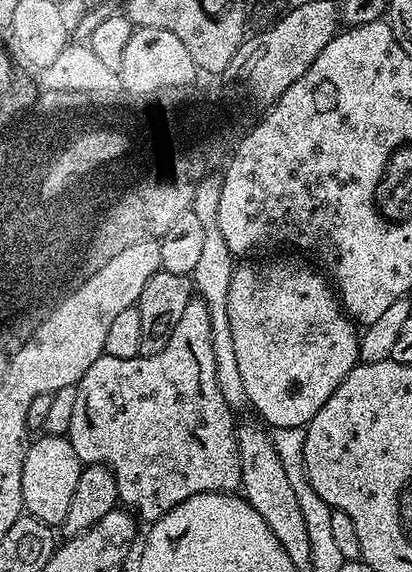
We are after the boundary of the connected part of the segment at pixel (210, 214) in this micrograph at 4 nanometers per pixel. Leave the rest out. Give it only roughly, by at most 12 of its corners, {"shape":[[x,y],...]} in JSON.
{"shape":[[221,177],[201,178],[191,211],[204,224],[190,273],[212,316],[214,374],[228,407],[248,404],[227,294],[234,254],[218,230]]}

